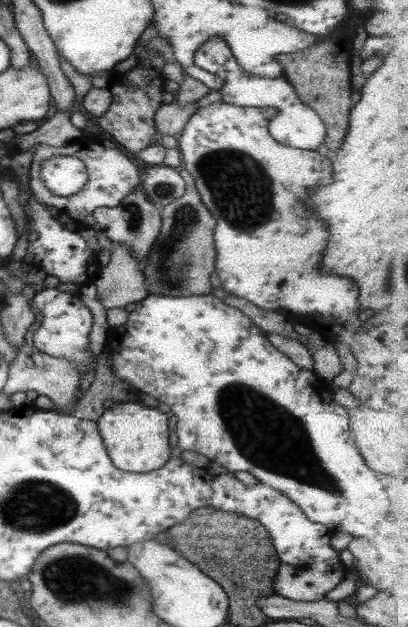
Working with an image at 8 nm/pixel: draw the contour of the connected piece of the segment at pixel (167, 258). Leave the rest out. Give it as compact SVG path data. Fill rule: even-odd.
M183 167L178 168L185 182L184 194L168 206L159 208L161 225L158 237L150 247L149 256L142 267L147 295L190 296L210 295L210 274L215 272L216 252L212 240L214 217L202 204L195 182Z

